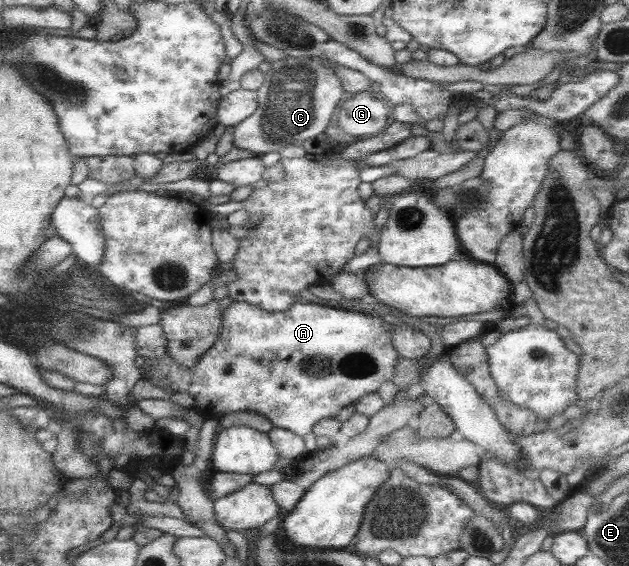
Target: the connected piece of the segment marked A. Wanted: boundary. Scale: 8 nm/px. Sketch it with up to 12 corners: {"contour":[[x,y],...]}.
{"contour":[[231,302],[193,366],[138,361],[204,420],[310,434],[394,378],[392,325]]}

